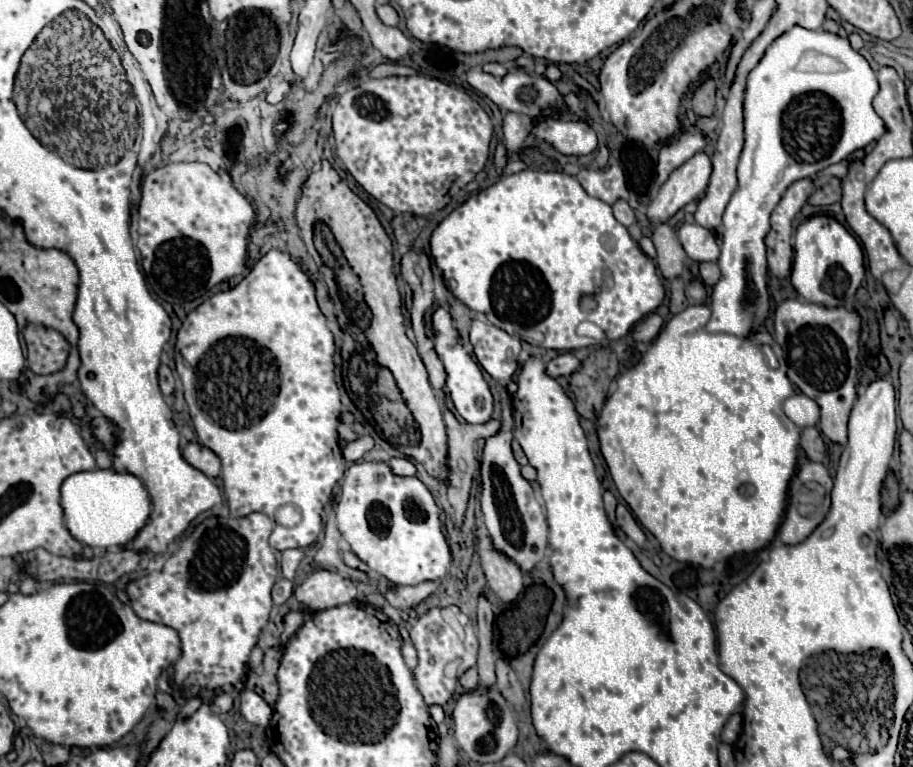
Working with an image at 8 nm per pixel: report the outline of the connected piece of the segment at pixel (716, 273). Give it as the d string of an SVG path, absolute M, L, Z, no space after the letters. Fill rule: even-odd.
M701 262L699 264L699 272L701 272L701 278L707 286L715 286L717 280L721 278L721 270L715 262Z

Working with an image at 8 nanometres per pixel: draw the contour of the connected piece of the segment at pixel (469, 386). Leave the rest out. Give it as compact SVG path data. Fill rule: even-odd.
M435 308L433 312L433 332L435 332L435 350L445 364L447 370L447 392L457 408L457 412L469 422L469 424L481 424L491 418L493 412L493 396L489 392L489 386L483 378L483 372L479 364L469 356L469 352L461 346L457 330L451 326L451 314L445 308Z

